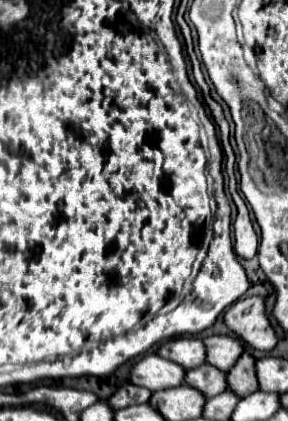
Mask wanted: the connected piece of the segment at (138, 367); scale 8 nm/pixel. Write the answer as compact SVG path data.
M156 353L146 355L140 359L128 375L128 381L138 387L146 387L150 391L158 389L168 389L168 387L178 387L184 383L184 369L168 359L158 357Z

